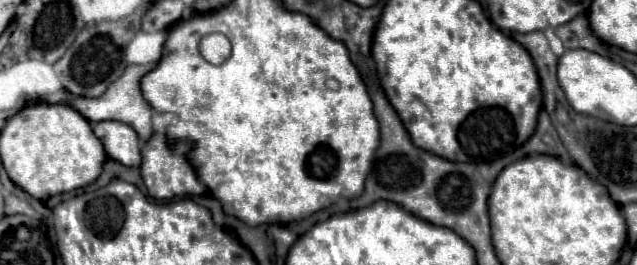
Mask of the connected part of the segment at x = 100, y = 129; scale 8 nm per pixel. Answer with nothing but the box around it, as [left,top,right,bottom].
[93,121,141,167]

